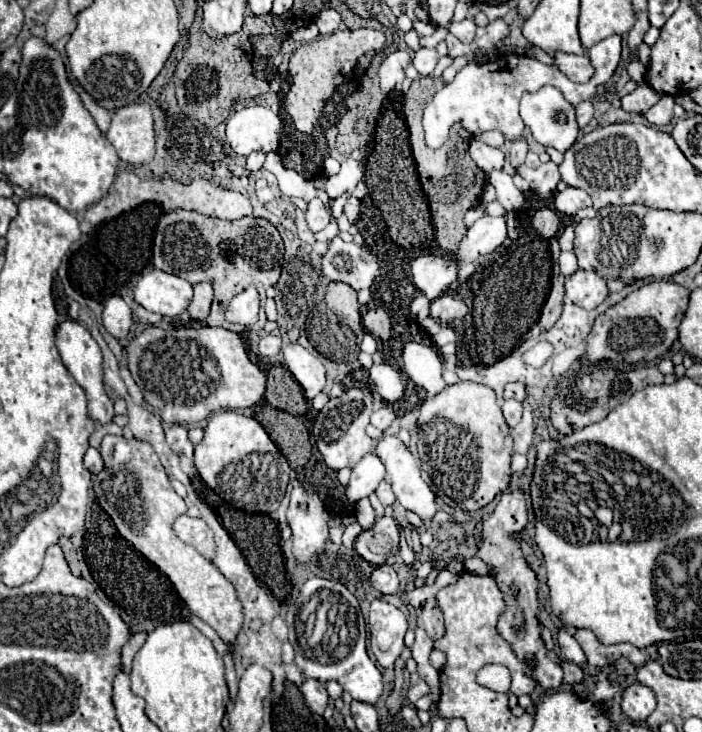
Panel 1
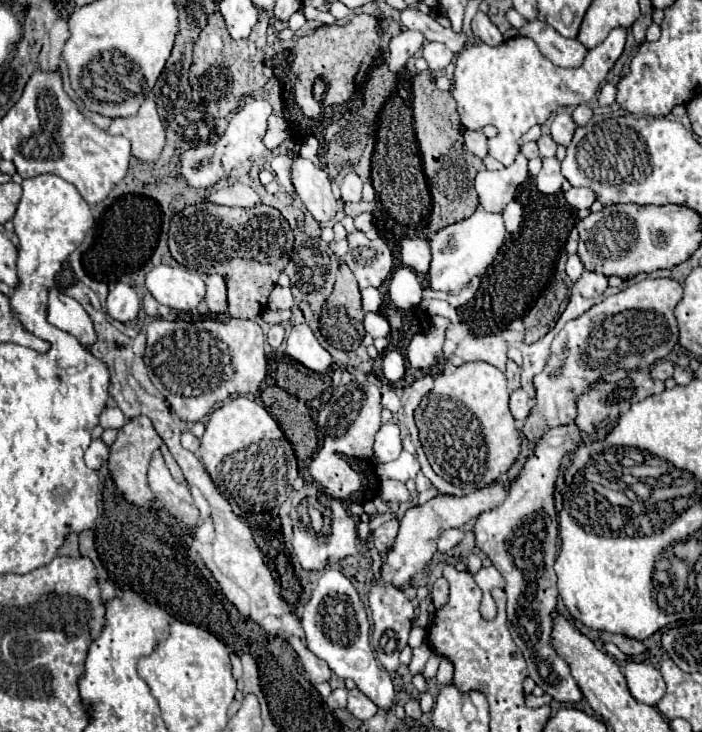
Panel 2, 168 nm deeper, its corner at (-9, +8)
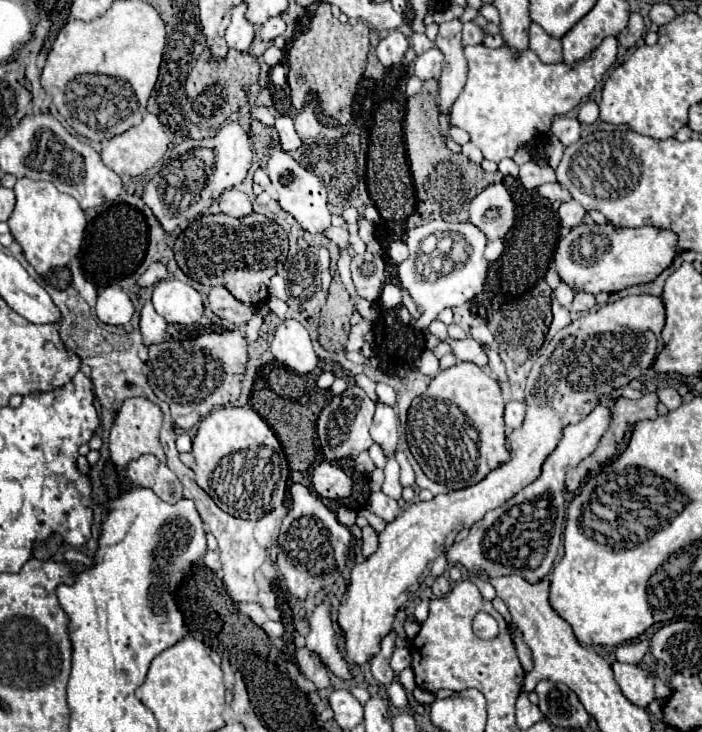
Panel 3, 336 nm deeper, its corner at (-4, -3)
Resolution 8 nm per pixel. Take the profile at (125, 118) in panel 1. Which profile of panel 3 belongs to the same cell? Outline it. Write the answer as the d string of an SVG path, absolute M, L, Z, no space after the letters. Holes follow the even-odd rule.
M145 114L143 122L139 126L133 126L127 132L103 142L101 158L119 176L139 176L143 172L147 172L149 168L153 168L163 158L167 146L169 146L169 138L163 130L163 124L157 120L157 116Z

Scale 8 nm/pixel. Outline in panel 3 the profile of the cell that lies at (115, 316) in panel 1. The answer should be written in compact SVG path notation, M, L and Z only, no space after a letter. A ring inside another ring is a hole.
M107 286L97 296L95 312L97 312L97 318L101 322L113 324L113 326L123 326L133 316L133 304L121 288Z

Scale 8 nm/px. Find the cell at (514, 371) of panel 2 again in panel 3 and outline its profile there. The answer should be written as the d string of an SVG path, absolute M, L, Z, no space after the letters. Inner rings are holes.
M483 346L483 350L485 350L487 356L489 356L489 368L491 368L491 372L497 376L499 382L505 382L505 380L507 380L505 366L503 366L503 362L501 362L501 358L499 358L495 346Z

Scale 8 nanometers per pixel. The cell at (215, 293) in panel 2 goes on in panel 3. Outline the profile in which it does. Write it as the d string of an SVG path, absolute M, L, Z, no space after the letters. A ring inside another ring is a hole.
M215 286L209 292L209 306L211 312L219 318L225 318L229 322L233 322L235 326L245 324L251 316L257 314L257 306L255 304L245 304L239 302L225 286Z

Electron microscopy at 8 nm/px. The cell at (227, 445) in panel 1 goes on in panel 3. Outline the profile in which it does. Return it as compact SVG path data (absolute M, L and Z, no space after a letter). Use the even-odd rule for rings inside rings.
M217 408L207 414L193 438L195 482L231 516L259 520L285 500L289 466L275 432L251 408Z

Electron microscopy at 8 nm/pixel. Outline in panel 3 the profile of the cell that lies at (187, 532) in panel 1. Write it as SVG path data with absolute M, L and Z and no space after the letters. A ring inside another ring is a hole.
M153 454L131 460L127 464L127 476L139 486L155 490L155 494L165 502L177 502L183 498L181 482L177 480L177 476Z

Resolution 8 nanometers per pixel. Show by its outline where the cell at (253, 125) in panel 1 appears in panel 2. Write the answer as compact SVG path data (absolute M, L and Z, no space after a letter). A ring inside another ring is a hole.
M254 99L248 101L228 123L228 129L224 131L224 135L218 139L218 143L212 147L208 147L206 155L200 155L200 151L188 151L182 155L182 177L188 181L188 185L200 189L200 187L208 187L212 183L216 183L222 177L230 177L230 175L242 175L244 171L248 171L250 163L258 157L258 149L264 147L262 137L266 135L268 129L268 117L272 115L272 107L268 101L264 99Z

